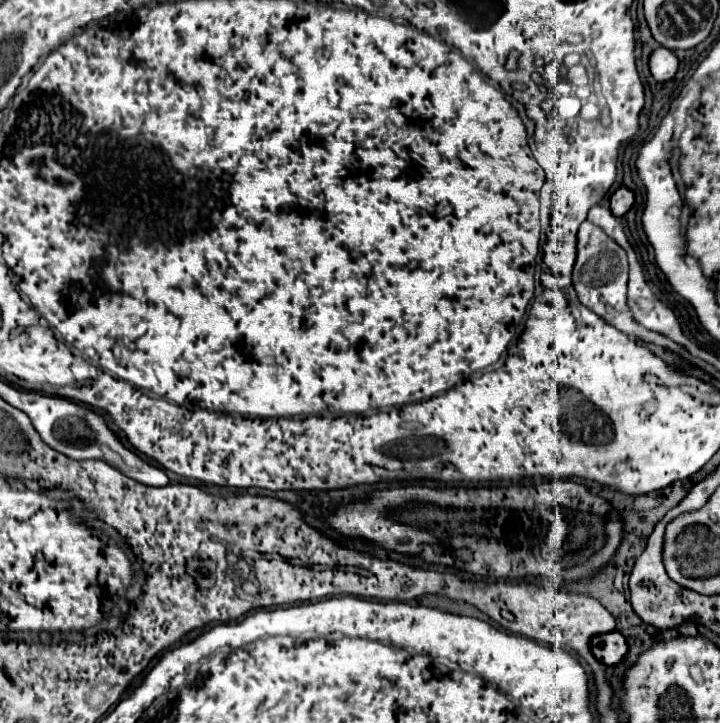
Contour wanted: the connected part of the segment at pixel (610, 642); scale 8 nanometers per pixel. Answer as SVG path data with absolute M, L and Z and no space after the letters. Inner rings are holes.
M618 632L592 638L592 654L606 666L620 664L626 652L628 652L628 642Z

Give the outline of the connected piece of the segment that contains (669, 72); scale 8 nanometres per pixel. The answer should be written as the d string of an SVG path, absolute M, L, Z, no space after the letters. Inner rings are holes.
M658 48L650 56L650 72L658 82L672 80L678 72L678 66L680 66L680 62L678 62L676 54L668 48Z

